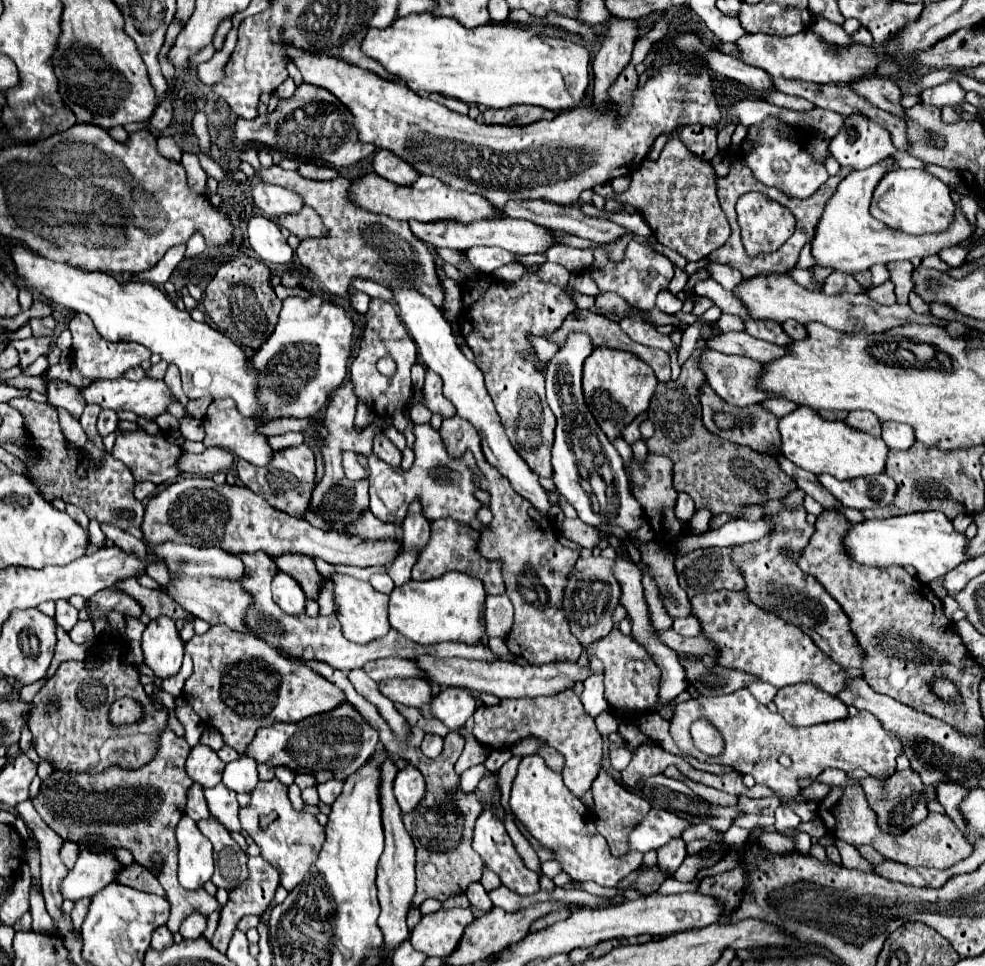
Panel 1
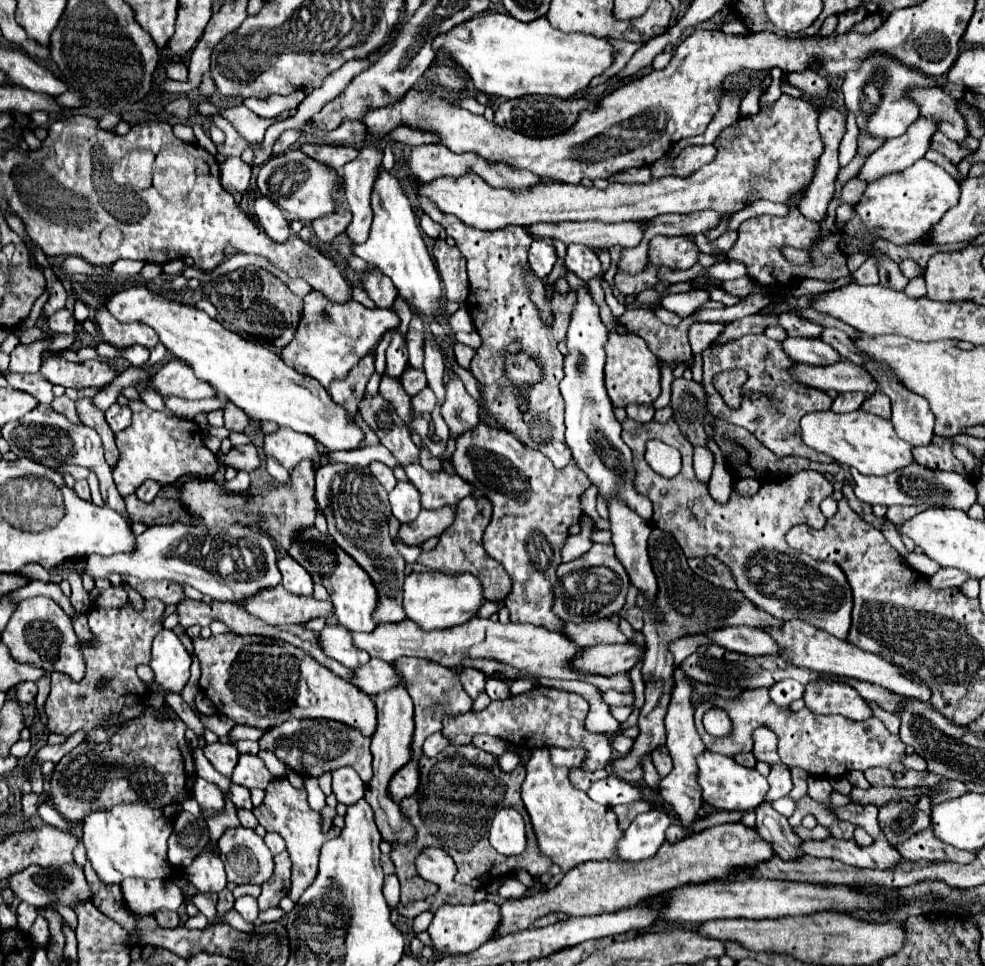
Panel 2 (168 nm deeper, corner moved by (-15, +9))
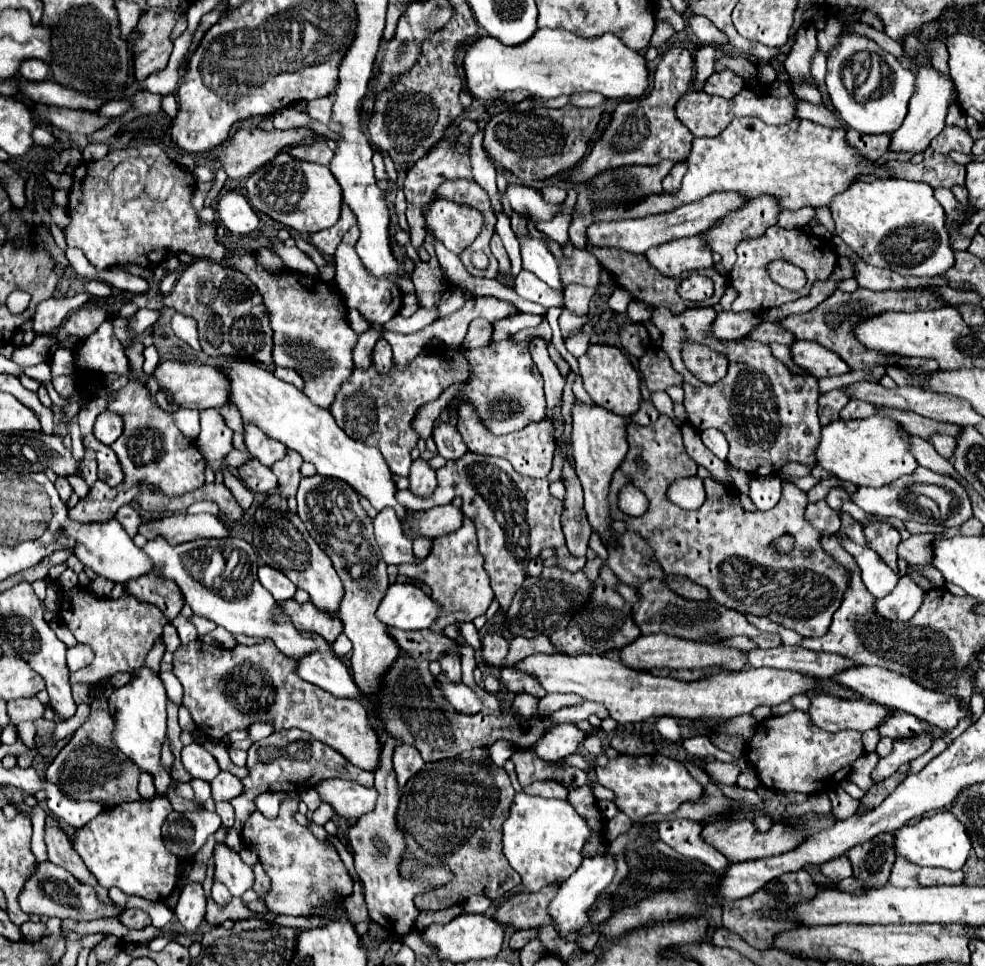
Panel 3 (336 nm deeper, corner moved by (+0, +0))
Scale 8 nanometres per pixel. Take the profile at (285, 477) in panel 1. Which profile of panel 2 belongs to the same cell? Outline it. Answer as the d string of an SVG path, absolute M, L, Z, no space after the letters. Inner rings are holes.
M279 428L275 434L265 436L263 452L281 464L299 464L301 460L319 460L319 446L309 434L291 428Z

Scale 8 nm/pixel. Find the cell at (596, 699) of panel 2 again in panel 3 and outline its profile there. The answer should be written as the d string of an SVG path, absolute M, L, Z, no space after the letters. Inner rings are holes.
M564 725L564 729L548 729L544 737L534 745L534 753L544 761L558 761L572 753L576 753L580 741L584 739L584 731L576 725Z

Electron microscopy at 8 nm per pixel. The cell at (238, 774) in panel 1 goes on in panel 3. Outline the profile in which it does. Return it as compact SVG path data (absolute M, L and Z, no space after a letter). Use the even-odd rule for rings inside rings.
M222 771L212 779L210 789L212 789L214 801L230 801L242 793L242 781L238 777L234 777L232 773Z

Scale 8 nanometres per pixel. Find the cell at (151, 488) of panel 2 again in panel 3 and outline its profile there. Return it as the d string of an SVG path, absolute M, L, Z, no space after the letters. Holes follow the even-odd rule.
M132 505L120 507L120 509L116 511L114 519L126 529L126 533L128 533L130 537L134 537L134 535L138 533L138 527L140 527L140 523L142 523L140 517L138 517L138 511L136 511Z

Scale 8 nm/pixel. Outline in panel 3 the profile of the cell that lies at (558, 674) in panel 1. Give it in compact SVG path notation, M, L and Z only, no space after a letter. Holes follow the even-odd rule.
M666 633L656 635L642 635L634 643L620 649L622 663L634 669L652 669L652 667L668 667L668 669L728 669L728 671L742 671L748 665L746 651L728 647L724 643L708 643L708 641L690 641L682 637L672 637Z

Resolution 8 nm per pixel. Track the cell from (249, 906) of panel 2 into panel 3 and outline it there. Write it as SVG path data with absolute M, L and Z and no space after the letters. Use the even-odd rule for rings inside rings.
M214 881L212 891L210 891L210 897L212 897L216 903L220 903L220 905L224 905L224 903L230 901L230 893L228 893L228 889L226 889L220 881Z

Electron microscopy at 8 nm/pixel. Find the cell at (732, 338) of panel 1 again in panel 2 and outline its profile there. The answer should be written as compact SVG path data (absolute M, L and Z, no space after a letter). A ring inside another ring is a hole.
M785 338L783 350L789 358L803 364L835 364L841 360L839 352L835 352L829 344L819 338Z

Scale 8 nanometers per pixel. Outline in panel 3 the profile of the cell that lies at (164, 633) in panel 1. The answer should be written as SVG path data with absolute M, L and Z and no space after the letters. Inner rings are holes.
M148 667L138 669L130 683L114 689L114 693L108 699L108 709L114 719L114 729L112 729L112 743L114 747L124 753L132 763L136 763L138 769L148 771L156 777L156 789L158 793L166 795L168 785L170 785L170 773L166 771L160 751L162 743L166 737L166 689L160 681L158 675L154 675Z

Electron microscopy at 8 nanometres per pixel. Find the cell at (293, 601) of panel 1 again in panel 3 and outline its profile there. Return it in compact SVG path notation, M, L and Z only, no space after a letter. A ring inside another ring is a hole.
M268 565L258 567L258 579L260 579L262 587L268 589L276 601L288 601L296 593L296 585L284 573L280 573Z

